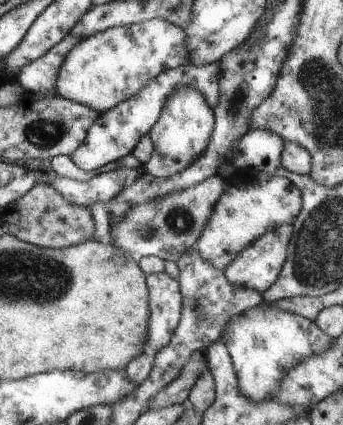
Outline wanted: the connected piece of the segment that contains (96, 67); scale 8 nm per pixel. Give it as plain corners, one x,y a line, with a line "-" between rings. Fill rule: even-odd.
152,18
139,24
105,29
75,45
60,66
55,92
103,114
136,96
159,73
188,63
185,29
168,20

